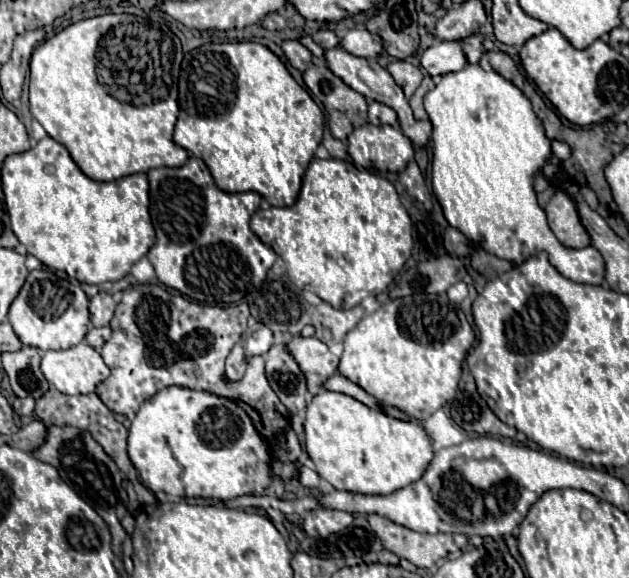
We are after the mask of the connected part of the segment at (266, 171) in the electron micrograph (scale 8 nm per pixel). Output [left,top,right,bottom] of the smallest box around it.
[174,43,324,207]

